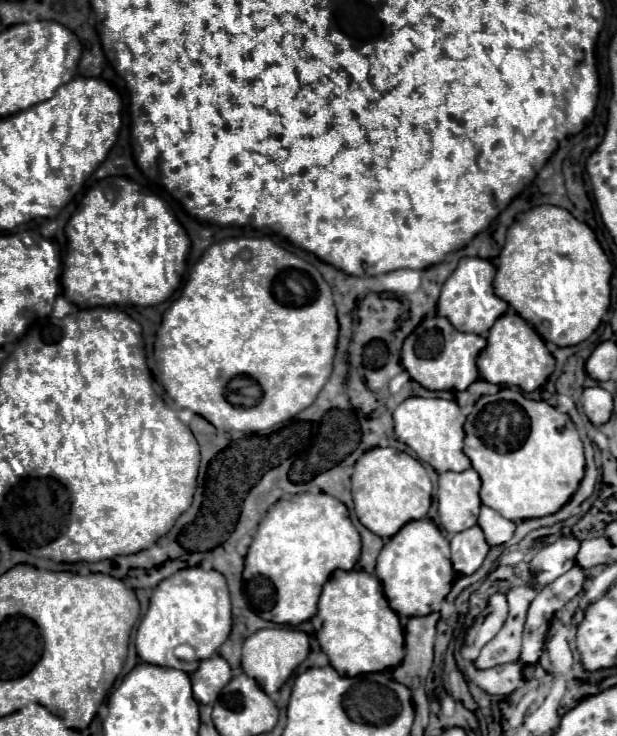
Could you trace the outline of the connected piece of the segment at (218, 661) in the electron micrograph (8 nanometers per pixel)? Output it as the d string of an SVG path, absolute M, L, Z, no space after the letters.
M219 654L201 660L197 672L193 674L193 698L199 704L213 704L221 688L231 680L231 668Z

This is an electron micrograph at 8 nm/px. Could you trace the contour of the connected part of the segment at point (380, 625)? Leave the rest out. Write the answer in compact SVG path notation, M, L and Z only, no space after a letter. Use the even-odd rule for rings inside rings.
M337 570L325 584L321 598L319 598L319 612L317 616L323 620L323 628L317 632L317 640L321 650L327 654L331 666L341 672L341 676L357 676L369 672L381 672L385 668L393 668L403 660L403 628L399 624L397 614L389 608L381 582L363 572L363 570Z

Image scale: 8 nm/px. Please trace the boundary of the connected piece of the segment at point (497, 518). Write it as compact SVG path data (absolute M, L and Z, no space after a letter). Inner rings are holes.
M481 506L479 526L485 532L489 546L499 546L499 544L509 542L513 532L515 532L515 522L503 518L499 512L495 512L489 506Z

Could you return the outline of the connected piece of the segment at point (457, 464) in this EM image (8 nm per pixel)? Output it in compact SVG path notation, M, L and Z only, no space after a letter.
M407 398L403 400L395 412L395 436L405 442L423 462L431 464L437 472L463 472L471 468L471 460L463 454L463 424L465 414L453 400L443 398Z

